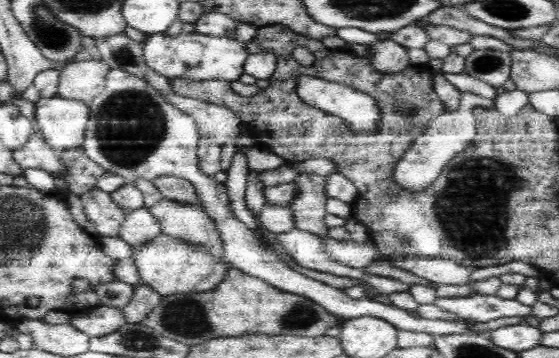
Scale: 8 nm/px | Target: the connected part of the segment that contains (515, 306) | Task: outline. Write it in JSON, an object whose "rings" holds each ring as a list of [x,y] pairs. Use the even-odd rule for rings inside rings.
{"rings":[[[474,291],[470,296],[460,296],[460,298],[437,296],[433,304],[446,312],[453,312],[465,321],[481,323],[506,317],[528,317],[533,312],[533,306],[526,306],[516,299],[500,298]]]}

